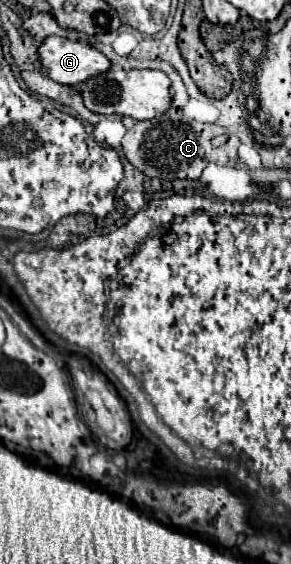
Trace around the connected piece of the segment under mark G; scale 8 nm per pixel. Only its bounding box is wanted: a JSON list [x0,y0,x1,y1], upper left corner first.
[37,36,111,86]

